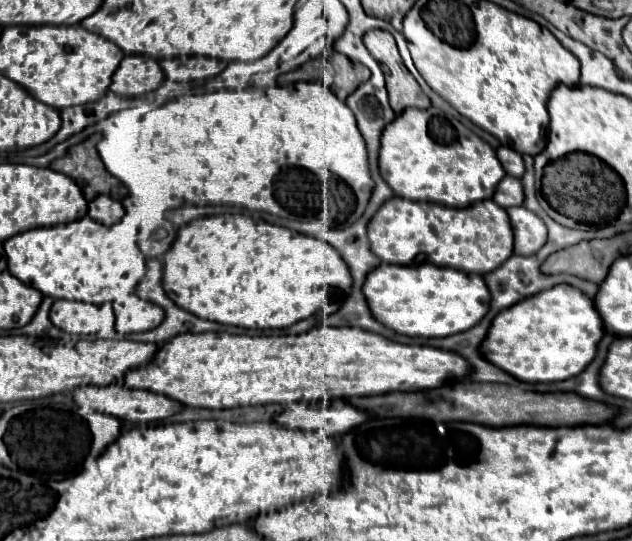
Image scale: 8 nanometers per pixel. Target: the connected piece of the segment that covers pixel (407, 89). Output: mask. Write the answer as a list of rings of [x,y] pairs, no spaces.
[[[371,30],[365,34],[365,46],[369,54],[379,62],[385,72],[387,92],[391,108],[401,114],[405,108],[429,108],[431,100],[423,94],[417,80],[405,68],[395,38],[385,30]]]

